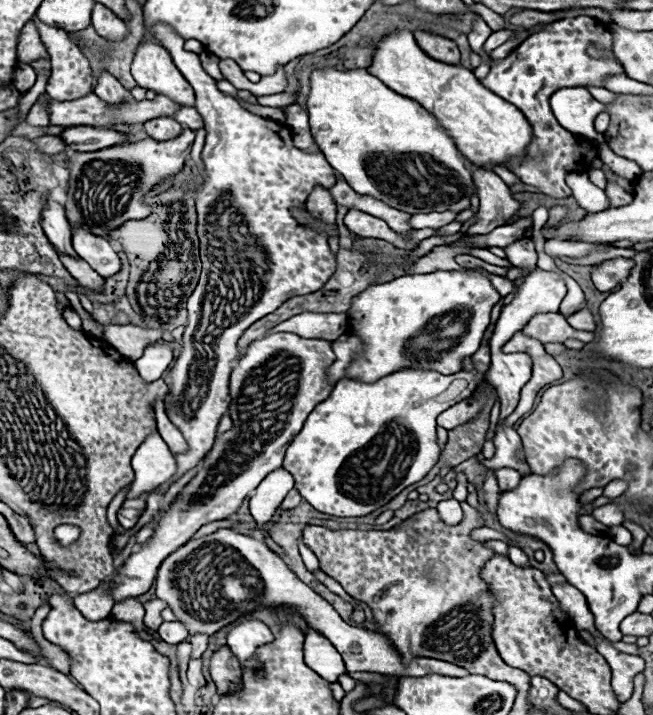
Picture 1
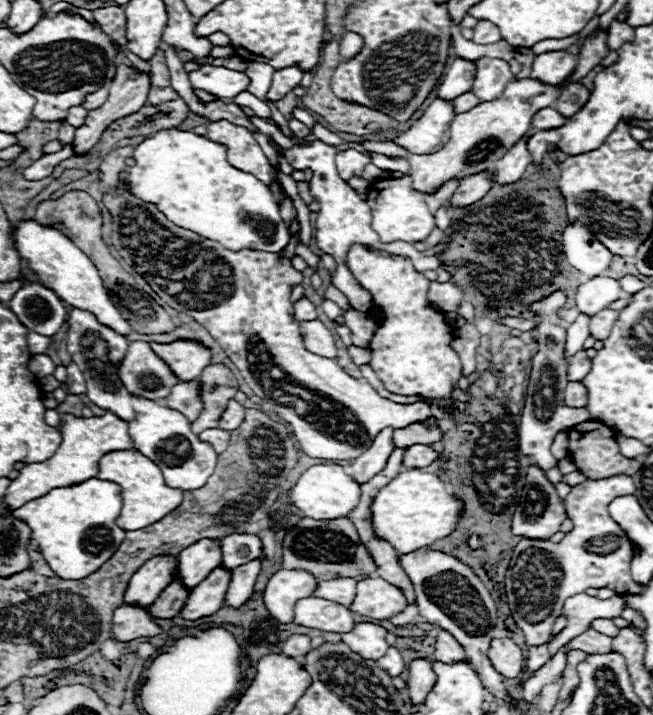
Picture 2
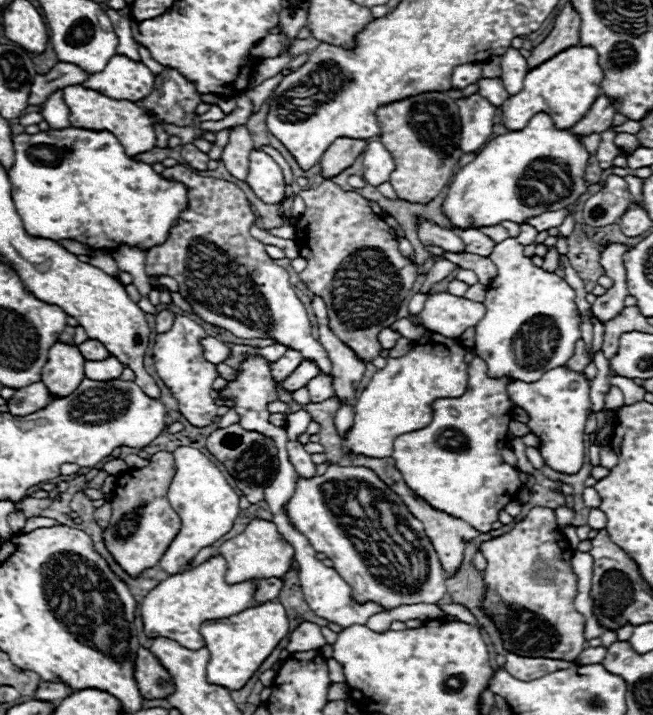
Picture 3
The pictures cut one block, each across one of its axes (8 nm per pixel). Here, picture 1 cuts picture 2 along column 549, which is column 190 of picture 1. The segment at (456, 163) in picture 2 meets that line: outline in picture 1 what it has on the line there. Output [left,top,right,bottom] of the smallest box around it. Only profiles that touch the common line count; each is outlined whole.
[132,42,194,106]

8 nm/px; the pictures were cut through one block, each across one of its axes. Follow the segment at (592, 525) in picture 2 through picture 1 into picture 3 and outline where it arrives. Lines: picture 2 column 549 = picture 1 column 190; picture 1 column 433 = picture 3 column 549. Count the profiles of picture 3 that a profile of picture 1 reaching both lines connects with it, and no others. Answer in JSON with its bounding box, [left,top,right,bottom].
[504,654,573,680]

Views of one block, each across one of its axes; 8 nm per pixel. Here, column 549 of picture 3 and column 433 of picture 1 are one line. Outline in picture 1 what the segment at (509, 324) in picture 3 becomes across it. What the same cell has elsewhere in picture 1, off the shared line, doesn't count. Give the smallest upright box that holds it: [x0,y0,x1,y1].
[346,268,500,382]

